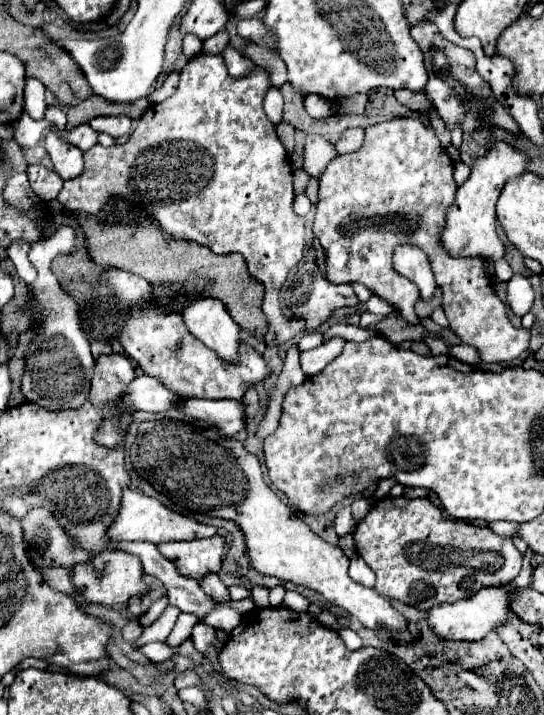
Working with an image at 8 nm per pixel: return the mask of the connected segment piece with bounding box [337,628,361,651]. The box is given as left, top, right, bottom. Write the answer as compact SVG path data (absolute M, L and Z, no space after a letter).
M341 628L341 630L337 630L339 632L339 636L343 638L343 642L347 644L347 648L351 648L351 651L357 650L357 648L361 648L361 638L355 634L355 632L347 632L347 628Z

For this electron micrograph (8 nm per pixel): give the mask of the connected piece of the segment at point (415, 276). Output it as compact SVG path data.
M399 244L395 248L395 254L393 254L393 268L401 276L409 278L419 288L423 300L433 296L437 284L435 284L435 278L433 278L433 272L431 272L429 258L419 246Z

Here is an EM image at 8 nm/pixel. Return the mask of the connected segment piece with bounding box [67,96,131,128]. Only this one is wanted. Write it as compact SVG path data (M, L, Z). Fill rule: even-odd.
M89 98L77 106L71 106L67 112L67 128L75 128L79 124L85 124L97 116L115 116L115 114L127 114L129 116L131 106L129 104L117 104L117 102L109 102L103 98Z

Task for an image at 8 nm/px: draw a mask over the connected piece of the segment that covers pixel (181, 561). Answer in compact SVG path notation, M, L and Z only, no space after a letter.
M213 536L191 542L161 542L157 544L157 548L179 568L181 576L199 582L207 574L217 574L221 570L225 540L221 536Z

